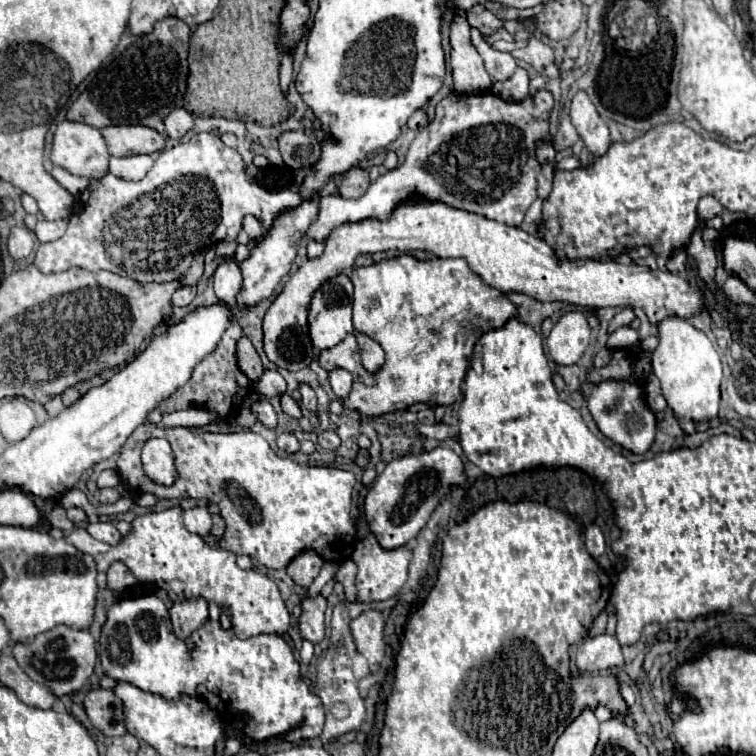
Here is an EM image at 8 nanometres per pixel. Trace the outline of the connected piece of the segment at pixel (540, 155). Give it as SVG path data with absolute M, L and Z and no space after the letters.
M539 142L537 144L537 150L535 150L535 156L537 156L537 160L543 164L543 162L551 162L551 164L555 164L555 148L551 146L551 144L543 144L543 142Z

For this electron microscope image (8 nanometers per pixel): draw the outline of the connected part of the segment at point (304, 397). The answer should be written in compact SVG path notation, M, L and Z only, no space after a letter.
M301 384L299 392L301 392L301 404L303 404L303 408L307 408L307 410L311 410L311 412L317 414L317 396L315 396L315 392L311 390L311 386Z

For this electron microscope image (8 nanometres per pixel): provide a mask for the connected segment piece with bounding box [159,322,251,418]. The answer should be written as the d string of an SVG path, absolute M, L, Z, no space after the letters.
M233 322L225 334L223 334L223 340L219 342L217 350L213 354L209 354L193 372L191 380L179 388L171 398L167 398L165 402L159 404L159 408L169 414L173 410L183 410L183 408L189 408L193 404L201 406L201 408L209 408L209 410L215 410L219 416L229 416L229 412L237 406L237 386L251 386L251 382L247 380L247 376L243 376L243 372L239 370L237 366L237 358L235 358L235 346L237 346L237 340L241 338L243 330L237 322Z

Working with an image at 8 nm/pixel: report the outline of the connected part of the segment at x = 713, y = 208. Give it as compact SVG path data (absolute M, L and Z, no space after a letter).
M709 196L709 198L701 198L699 200L699 206L697 206L697 214L701 220L709 220L709 218L715 218L723 212L723 206L719 204L717 198Z

